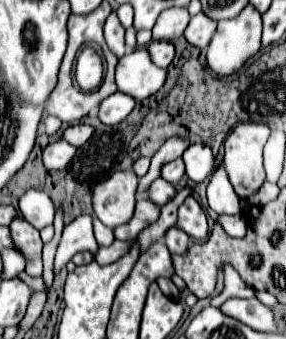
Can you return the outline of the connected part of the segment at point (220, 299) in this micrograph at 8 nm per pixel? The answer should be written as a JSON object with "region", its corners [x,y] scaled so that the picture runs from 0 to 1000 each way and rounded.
{"region":[[[790,779],[780,791],[780,808],[787,855],[780,855],[766,873],[752,873],[752,879],[738,885],[738,903],[773,903],[773,897],[780,897],[794,879],[808,879],[808,873],[892,879],[885,850],[871,850],[871,844],[836,820],[836,808],[829,808],[829,796],[822,796],[822,791]]]}

